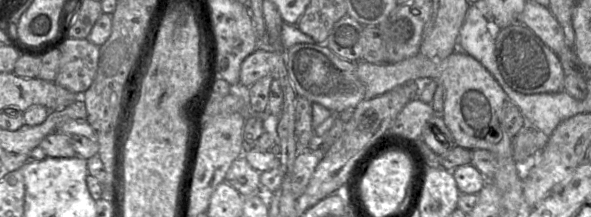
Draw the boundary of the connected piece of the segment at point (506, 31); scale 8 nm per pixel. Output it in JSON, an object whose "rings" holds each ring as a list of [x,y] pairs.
{"rings":[[[516,22],[500,29],[495,36],[495,54],[502,77],[514,91],[522,94],[564,91],[566,75],[557,54],[525,25]]]}

